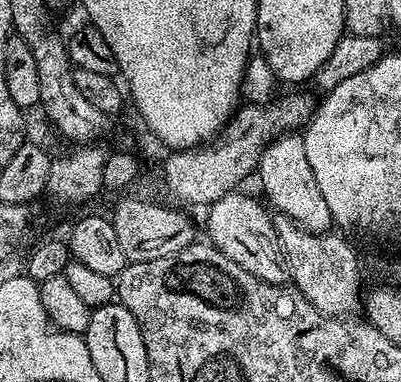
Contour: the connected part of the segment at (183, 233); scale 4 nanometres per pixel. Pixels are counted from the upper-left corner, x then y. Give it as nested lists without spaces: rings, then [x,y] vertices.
[[[130,196],[119,197],[122,199],[114,206],[112,221],[127,263],[160,260],[160,256],[172,256],[196,241],[194,222],[188,215],[170,206],[161,206],[158,202],[126,197]]]

